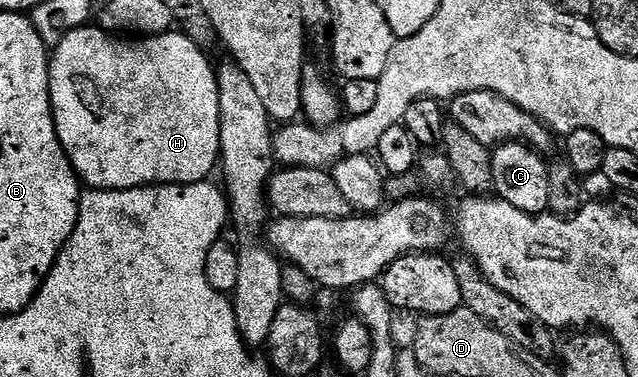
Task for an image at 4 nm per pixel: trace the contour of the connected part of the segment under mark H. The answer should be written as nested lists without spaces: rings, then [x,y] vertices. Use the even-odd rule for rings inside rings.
[[[85,26],[66,34],[66,38],[62,38],[62,42],[55,45],[48,61],[48,85],[54,126],[62,150],[72,163],[72,169],[89,189],[109,188],[121,192],[127,188],[147,188],[150,184],[196,184],[199,180],[208,180],[211,172],[217,171],[220,159],[218,82],[214,64],[204,56],[207,56],[205,49],[200,48],[189,36],[179,30],[169,30],[160,36],[117,38],[99,26]]]

